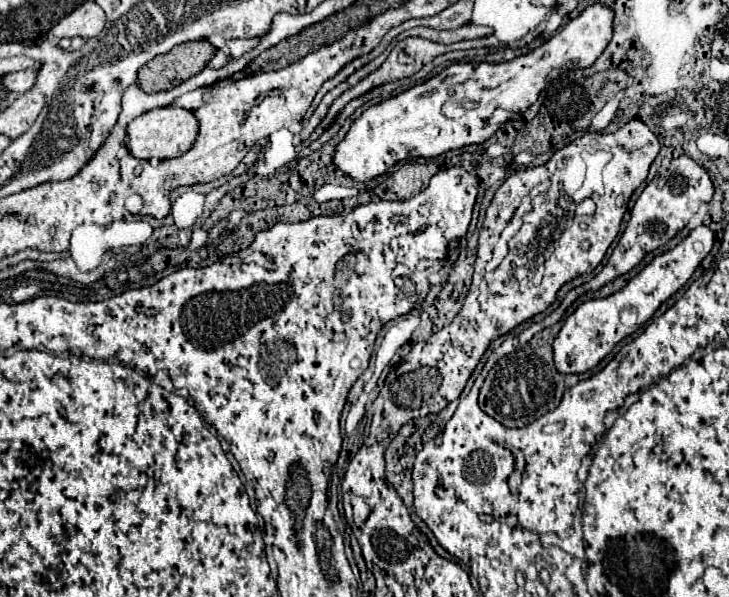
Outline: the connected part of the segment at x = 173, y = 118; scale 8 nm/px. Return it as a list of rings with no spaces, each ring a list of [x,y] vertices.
[[[157,107],[131,121],[127,133],[127,147],[137,159],[171,159],[183,155],[195,145],[195,137],[199,135],[199,121],[193,111],[179,107]]]

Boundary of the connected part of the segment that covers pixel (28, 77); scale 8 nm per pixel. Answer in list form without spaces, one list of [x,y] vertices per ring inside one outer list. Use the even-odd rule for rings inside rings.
[[[25,69],[25,71],[17,71],[17,73],[7,73],[1,77],[1,87],[7,93],[25,93],[35,85],[35,69]]]

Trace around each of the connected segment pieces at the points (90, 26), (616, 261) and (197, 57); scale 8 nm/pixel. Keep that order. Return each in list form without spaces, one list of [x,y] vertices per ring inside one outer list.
[[[85,1],[81,7],[77,7],[65,19],[61,19],[51,29],[51,33],[57,39],[63,39],[63,37],[91,39],[91,37],[97,37],[103,31],[103,27],[105,27],[105,11],[97,3]]]
[[[677,157],[677,159],[673,159],[673,163],[671,163],[671,167],[667,169],[667,173],[661,175],[661,177],[655,177],[655,179],[643,189],[643,193],[639,195],[635,207],[631,209],[631,219],[629,219],[629,223],[627,223],[627,229],[623,231],[623,235],[621,235],[617,247],[613,249],[613,253],[611,253],[611,257],[609,257],[609,263],[601,269],[601,273],[595,275],[589,283],[585,283],[585,285],[575,287],[573,291],[569,291],[567,297],[563,299],[563,303],[561,303],[549,317],[545,317],[543,321],[533,323],[529,329],[525,329],[525,331],[521,333],[521,337],[519,337],[519,339],[521,339],[521,345],[527,343],[535,333],[539,333],[539,331],[543,331],[545,327],[551,327],[553,323],[557,323],[557,321],[563,317],[563,313],[565,313],[581,295],[585,295],[587,291],[597,291],[597,289],[603,287],[605,283],[609,283],[609,281],[613,281],[613,279],[617,279],[617,277],[621,277],[623,273],[627,273],[627,271],[631,271],[635,265],[639,265],[647,253],[651,253],[651,251],[655,251],[655,249],[667,245],[667,243],[689,223],[689,219],[697,213],[697,209],[699,209],[703,203],[710,202],[712,197],[713,183],[703,167],[699,167],[691,157]]]
[[[187,41],[175,45],[165,55],[151,59],[139,71],[139,87],[147,93],[167,91],[185,79],[197,75],[215,55],[215,47],[209,41]]]

